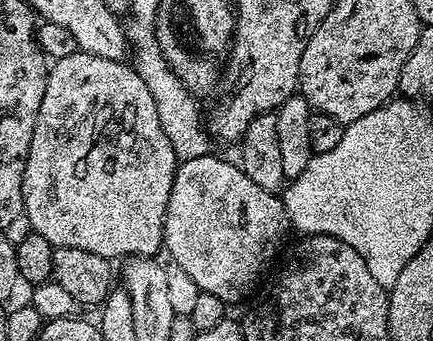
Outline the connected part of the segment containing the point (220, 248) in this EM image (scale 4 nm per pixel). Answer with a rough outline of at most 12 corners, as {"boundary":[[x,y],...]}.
{"boundary":[[214,154],[176,166],[164,250],[233,305],[282,200]]}

